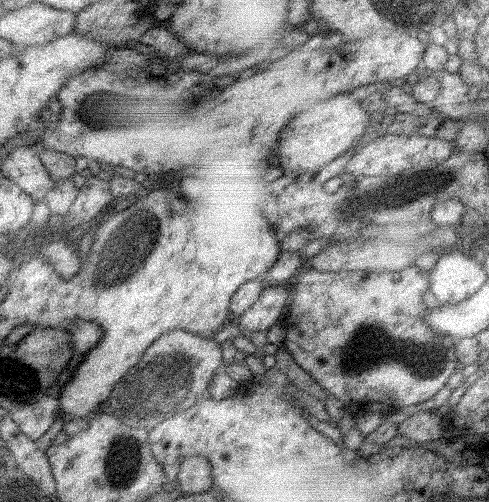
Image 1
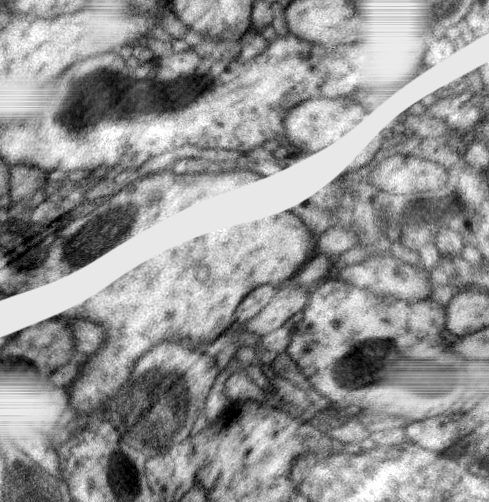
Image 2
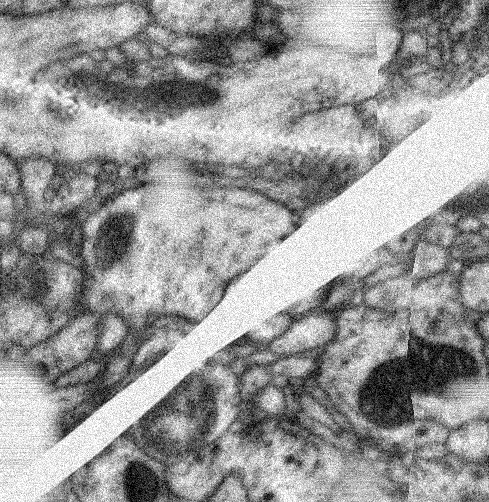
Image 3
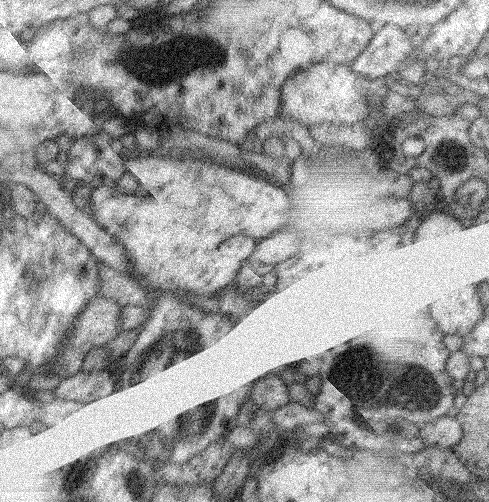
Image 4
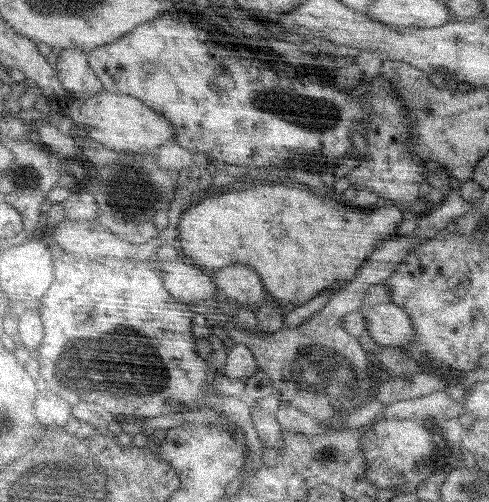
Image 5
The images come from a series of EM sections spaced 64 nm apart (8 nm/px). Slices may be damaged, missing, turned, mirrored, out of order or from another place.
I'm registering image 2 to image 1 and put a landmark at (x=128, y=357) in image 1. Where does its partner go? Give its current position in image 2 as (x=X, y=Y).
(x=125, y=368)

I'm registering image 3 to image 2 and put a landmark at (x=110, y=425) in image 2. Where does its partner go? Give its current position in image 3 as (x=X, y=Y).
(x=131, y=443)

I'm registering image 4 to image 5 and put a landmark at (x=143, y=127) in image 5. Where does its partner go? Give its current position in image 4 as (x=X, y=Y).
(x=314, y=95)

